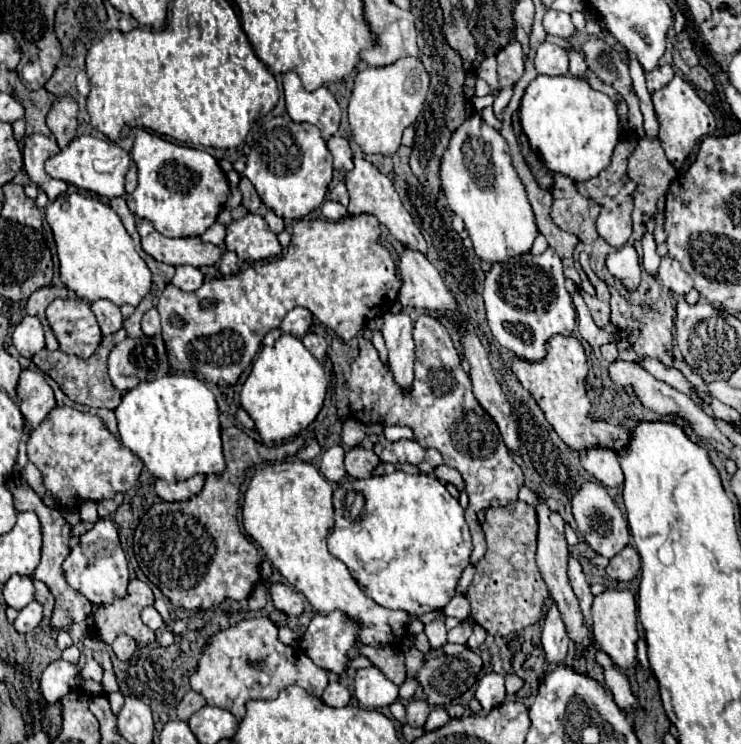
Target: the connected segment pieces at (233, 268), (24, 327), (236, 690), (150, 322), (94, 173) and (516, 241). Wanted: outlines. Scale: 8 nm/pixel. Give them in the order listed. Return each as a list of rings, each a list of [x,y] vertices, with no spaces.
[[[226,252],[220,260],[220,272],[224,276],[230,276],[234,272],[238,272],[238,256],[234,252]]]
[[[24,316],[14,328],[12,342],[24,358],[32,358],[36,352],[40,352],[44,348],[44,330],[40,320],[34,316]]]
[[[266,616],[240,620],[212,634],[202,648],[196,672],[190,676],[192,690],[202,694],[210,706],[230,710],[238,722],[244,718],[246,702],[276,698],[278,690],[292,684],[320,698],[328,686],[328,672],[316,666],[304,650],[282,644],[278,640],[278,628]]]
[[[152,308],[152,310],[148,310],[144,314],[144,318],[142,318],[142,332],[146,336],[160,334],[160,316],[158,316],[158,310],[156,308]]]
[[[94,136],[74,138],[64,150],[60,150],[54,158],[46,162],[46,172],[52,178],[60,178],[68,184],[74,184],[78,190],[94,192],[110,200],[116,196],[126,196],[124,180],[126,180],[128,168],[130,168],[130,154],[126,150]]]
[[[480,114],[470,116],[450,138],[440,168],[442,190],[448,206],[464,220],[474,252],[480,260],[496,264],[530,252],[538,230],[526,190],[510,162],[508,144]]]

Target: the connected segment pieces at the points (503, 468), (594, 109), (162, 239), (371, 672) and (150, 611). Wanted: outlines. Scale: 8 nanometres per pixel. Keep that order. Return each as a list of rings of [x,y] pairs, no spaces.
[[[422,314],[416,320],[416,364],[412,390],[408,392],[396,386],[392,370],[380,360],[372,342],[360,338],[360,354],[352,362],[350,412],[364,424],[382,422],[384,426],[398,424],[412,428],[414,438],[422,448],[436,448],[442,454],[444,464],[456,468],[462,474],[470,498],[466,508],[466,522],[470,526],[474,542],[470,562],[476,564],[486,550],[486,538],[484,532],[480,532],[476,514],[484,508],[516,502],[518,490],[524,484],[524,474],[510,456],[496,422],[476,402],[470,378],[460,366],[460,354],[454,348],[448,328],[438,318],[432,318],[428,314]]]
[[[570,74],[536,76],[520,100],[520,124],[530,148],[542,156],[544,166],[554,174],[568,176],[572,182],[596,178],[610,164],[618,144],[616,104]]]
[[[138,220],[138,234],[142,238],[142,248],[154,260],[170,266],[210,266],[216,264],[222,256],[220,248],[214,244],[202,242],[200,238],[168,238],[160,234],[148,220]]]
[[[362,668],[354,674],[354,694],[366,708],[390,706],[398,698],[398,686],[390,682],[378,668]]]
[[[148,606],[144,612],[142,612],[142,620],[152,628],[152,630],[160,630],[164,626],[162,622],[162,616],[156,612],[154,606]]]

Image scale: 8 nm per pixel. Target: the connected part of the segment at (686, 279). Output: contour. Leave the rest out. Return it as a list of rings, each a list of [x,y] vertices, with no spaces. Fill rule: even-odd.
[[[670,256],[662,258],[660,270],[658,270],[658,282],[664,288],[670,288],[674,294],[688,294],[692,290],[692,278],[682,270],[680,262],[672,260]]]

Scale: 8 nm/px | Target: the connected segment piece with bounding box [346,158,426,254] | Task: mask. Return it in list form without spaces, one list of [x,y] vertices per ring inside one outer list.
[[[356,158],[354,160],[354,170],[346,174],[346,188],[348,188],[348,194],[350,194],[350,204],[348,204],[348,214],[350,216],[372,214],[372,216],[378,218],[380,224],[384,224],[390,230],[390,234],[396,240],[404,242],[410,248],[420,250],[422,254],[426,254],[426,240],[422,238],[420,230],[412,222],[406,208],[402,206],[400,196],[398,196],[396,188],[392,186],[392,180],[386,174],[382,174],[372,162],[368,162],[366,158]]]

